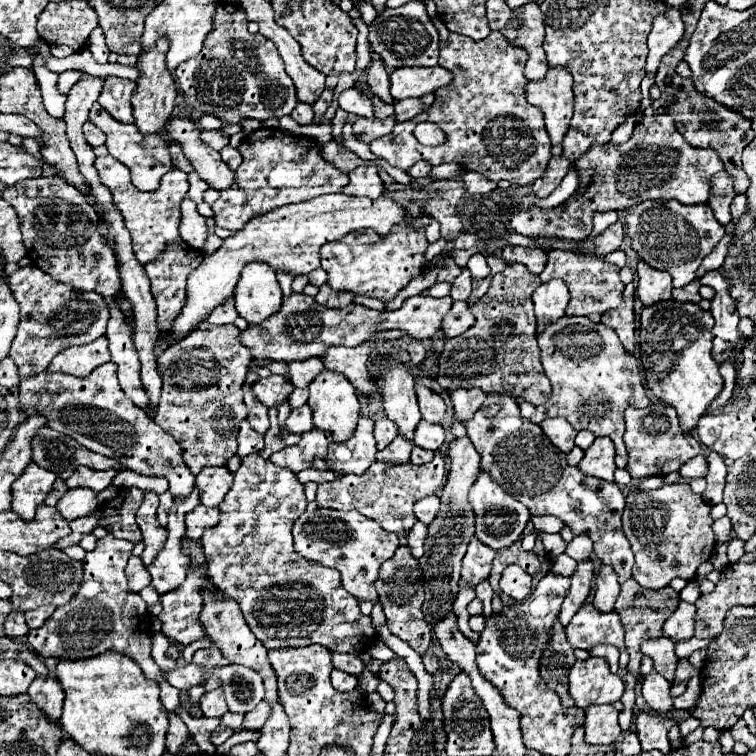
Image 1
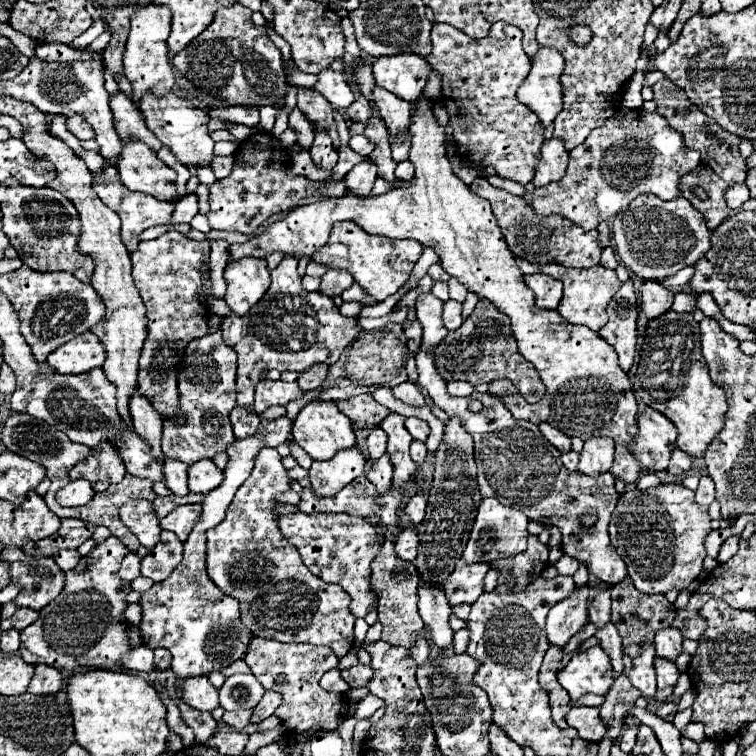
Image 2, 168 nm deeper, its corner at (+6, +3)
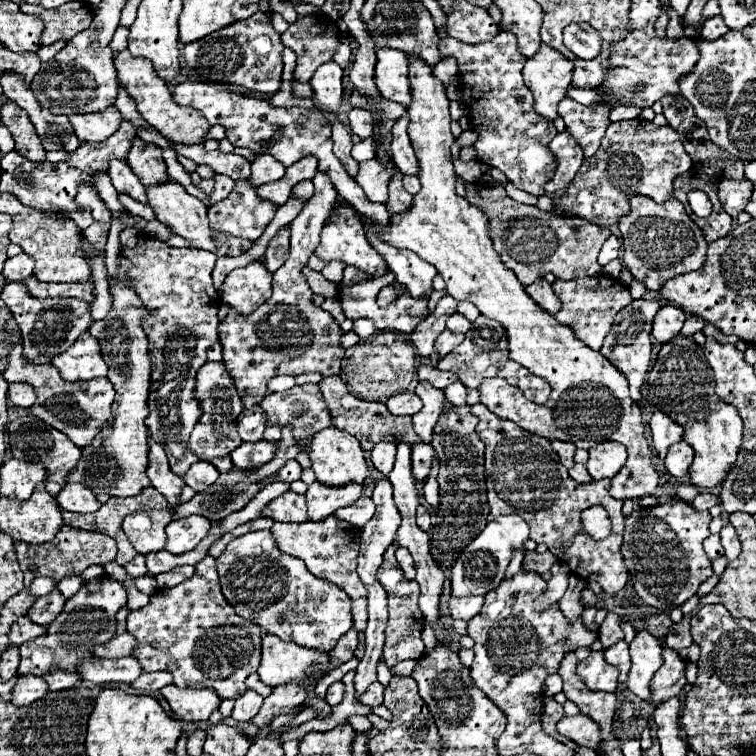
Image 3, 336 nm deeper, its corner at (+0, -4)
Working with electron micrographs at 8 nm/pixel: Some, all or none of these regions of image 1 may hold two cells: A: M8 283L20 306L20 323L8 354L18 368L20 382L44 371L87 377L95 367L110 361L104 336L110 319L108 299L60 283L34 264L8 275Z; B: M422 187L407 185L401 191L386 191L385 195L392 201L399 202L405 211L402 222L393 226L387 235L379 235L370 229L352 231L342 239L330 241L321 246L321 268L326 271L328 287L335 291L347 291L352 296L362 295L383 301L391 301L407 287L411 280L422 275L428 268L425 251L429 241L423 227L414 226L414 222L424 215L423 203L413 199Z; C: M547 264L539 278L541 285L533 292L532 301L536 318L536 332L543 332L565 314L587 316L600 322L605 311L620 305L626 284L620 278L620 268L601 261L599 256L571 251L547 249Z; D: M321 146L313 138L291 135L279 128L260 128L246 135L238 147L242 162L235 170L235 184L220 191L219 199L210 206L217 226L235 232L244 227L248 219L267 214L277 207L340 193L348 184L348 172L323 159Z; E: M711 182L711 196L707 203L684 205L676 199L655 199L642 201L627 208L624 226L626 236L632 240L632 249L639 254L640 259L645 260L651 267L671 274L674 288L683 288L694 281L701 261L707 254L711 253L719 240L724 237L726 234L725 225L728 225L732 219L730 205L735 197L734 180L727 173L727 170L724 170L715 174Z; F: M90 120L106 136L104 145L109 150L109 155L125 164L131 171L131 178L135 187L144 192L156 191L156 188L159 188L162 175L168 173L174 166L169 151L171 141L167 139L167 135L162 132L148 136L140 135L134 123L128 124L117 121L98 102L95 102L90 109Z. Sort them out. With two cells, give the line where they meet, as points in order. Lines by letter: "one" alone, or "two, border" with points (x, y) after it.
A: two, border (103, 336), (101, 335), (87, 344), (67, 346), (48, 363), (46, 370)
B: one
C: two, border (541, 282), (553, 278), (562, 280), (569, 291), (564, 311), (566, 313)
D: one
E: two, border (706, 203), (710, 206), (714, 216), (724, 226)
F: one

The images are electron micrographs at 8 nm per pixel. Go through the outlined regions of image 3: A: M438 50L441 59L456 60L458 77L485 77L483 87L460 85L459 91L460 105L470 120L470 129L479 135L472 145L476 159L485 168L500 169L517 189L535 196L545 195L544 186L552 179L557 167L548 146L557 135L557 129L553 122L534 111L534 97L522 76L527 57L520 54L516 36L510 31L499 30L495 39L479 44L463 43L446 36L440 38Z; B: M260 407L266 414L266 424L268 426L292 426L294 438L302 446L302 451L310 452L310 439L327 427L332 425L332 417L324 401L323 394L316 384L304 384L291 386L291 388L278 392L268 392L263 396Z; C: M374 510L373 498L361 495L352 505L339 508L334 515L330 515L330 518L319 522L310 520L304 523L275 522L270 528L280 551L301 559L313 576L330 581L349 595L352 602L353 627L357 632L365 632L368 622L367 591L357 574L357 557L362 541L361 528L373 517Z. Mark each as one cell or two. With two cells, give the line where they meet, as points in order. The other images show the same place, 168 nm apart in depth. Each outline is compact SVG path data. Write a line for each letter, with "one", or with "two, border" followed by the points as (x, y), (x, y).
A: one
B: one
C: two, border (333, 515), (347, 520), (360, 528)

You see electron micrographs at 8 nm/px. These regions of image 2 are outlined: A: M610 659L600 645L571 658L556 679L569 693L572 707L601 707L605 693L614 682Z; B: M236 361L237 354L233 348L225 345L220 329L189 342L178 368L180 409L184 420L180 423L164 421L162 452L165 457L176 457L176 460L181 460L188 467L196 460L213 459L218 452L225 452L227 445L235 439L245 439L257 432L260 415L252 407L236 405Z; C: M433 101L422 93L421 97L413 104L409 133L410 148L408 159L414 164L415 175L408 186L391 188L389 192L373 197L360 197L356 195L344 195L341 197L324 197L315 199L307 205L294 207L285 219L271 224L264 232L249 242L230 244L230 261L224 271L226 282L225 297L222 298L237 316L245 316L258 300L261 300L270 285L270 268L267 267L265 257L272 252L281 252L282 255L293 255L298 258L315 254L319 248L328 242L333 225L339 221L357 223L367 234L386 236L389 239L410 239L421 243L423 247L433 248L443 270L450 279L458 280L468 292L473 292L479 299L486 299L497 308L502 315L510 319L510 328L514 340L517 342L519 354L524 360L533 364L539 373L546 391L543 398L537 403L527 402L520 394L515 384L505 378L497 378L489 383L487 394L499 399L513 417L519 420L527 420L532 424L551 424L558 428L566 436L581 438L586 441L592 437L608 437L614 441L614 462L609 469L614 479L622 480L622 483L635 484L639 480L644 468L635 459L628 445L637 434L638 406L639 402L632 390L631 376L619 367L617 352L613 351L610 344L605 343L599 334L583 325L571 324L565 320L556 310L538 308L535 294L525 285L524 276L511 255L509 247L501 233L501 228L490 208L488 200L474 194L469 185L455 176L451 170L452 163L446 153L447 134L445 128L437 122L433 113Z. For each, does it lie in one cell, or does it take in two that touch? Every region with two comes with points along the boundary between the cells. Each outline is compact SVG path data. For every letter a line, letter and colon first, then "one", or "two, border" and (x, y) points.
A: two, border (603, 697), (597, 693), (585, 693), (576, 699), (570, 699)
B: two, border (235, 404), (228, 418), (236, 438)
C: two, border (263, 259), (261, 257), (246, 256), (230, 260)

